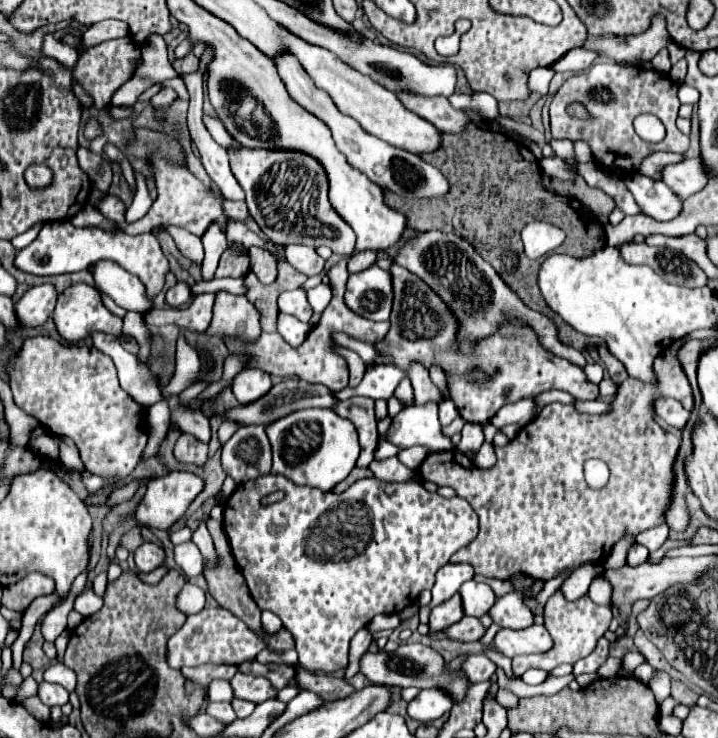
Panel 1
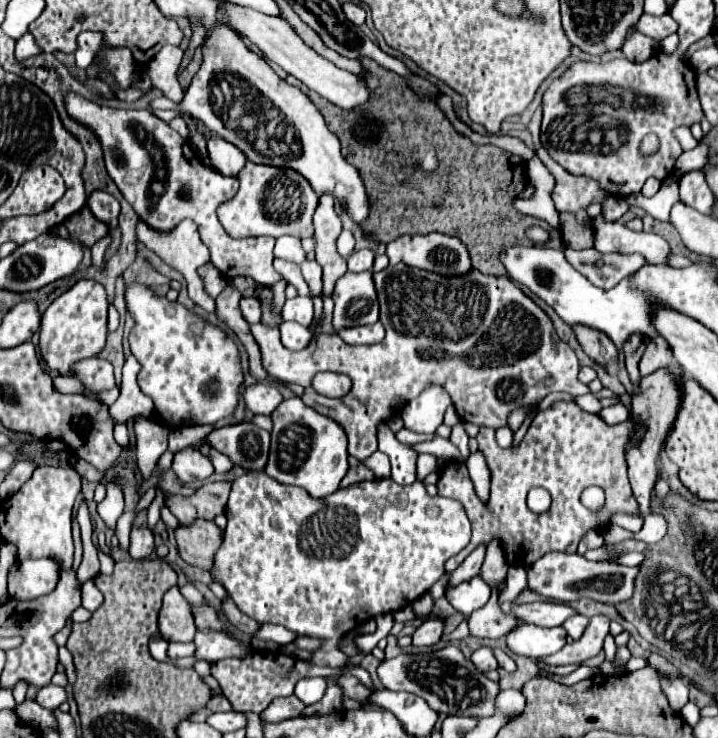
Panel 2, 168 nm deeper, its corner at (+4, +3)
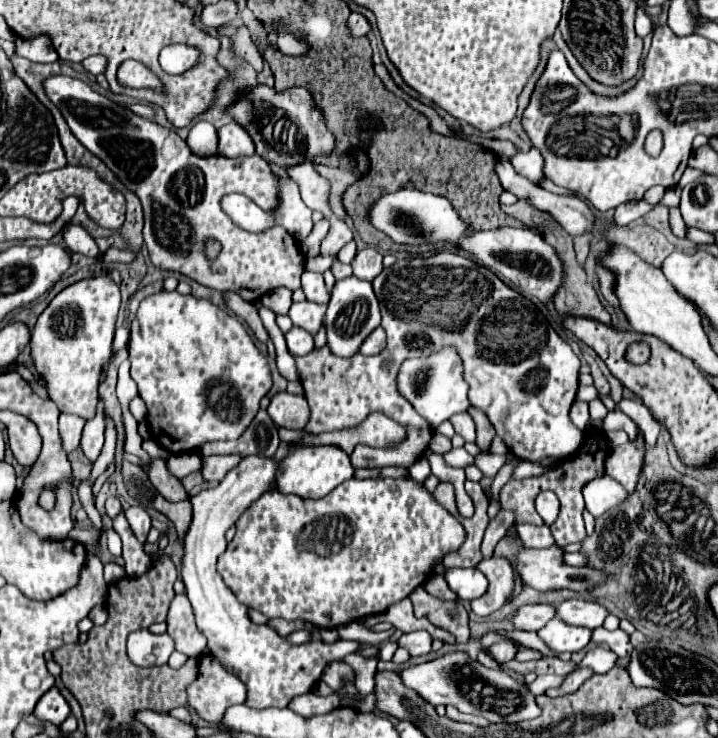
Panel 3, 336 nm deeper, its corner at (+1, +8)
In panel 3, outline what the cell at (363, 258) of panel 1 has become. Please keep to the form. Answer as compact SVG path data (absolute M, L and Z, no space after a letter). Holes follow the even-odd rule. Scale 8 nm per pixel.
M366 247L362 251L358 251L358 255L354 257L352 261L352 269L354 269L354 275L358 279L366 279L366 281L374 281L380 273L382 273L382 255L372 249L372 247Z

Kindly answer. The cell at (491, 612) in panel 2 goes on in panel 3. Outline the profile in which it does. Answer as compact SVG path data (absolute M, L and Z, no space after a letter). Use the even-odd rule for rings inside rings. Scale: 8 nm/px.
M524 605L516 611L512 623L516 629L540 631L554 617L556 617L554 605Z

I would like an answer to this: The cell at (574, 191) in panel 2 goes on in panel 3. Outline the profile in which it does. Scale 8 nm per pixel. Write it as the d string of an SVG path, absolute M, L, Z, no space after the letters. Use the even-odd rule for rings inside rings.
M532 147L528 153L516 153L510 157L510 163L514 167L516 173L524 175L526 179L538 183L540 179L544 179L542 175L542 165L544 165L544 159L542 155Z

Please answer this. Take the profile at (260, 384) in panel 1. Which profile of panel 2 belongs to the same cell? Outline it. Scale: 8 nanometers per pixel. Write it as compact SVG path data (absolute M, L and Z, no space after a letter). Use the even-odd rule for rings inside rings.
M251 384L243 390L243 400L245 406L253 412L253 414L265 414L269 416L283 400L283 396L279 394L277 386L273 384Z

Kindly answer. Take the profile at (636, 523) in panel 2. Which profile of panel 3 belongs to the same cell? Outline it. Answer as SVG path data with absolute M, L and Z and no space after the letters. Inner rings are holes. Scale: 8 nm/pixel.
M604 475L604 477L592 479L590 483L586 483L582 495L584 495L584 501L586 501L586 509L594 517L600 517L608 509L622 503L622 499L628 497L628 491L618 481Z

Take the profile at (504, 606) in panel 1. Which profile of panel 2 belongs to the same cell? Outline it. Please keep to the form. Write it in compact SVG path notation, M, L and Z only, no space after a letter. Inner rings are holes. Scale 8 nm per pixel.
M513 602L513 616L519 622L539 624L539 626L559 626L565 618L577 614L567 604L555 602L531 602L531 604L517 604Z

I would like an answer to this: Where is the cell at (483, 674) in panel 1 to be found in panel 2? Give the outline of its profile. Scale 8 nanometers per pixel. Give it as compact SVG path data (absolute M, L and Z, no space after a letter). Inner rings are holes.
M479 648L471 654L471 662L475 664L475 668L479 668L481 672L487 672L487 670L497 670L497 660L493 656L493 650L491 648Z

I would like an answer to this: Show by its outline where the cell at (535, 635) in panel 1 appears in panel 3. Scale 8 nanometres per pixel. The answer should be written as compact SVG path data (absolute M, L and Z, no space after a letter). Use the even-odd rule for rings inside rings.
M552 619L546 627L542 627L538 631L540 639L552 647L556 653L578 653L580 649L584 649L590 639L592 639L592 631L586 627L574 627L568 623L562 623L562 619Z

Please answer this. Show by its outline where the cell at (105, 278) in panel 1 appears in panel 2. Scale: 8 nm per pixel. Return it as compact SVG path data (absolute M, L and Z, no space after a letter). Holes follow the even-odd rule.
M139 282L125 286L125 304L135 320L135 326L129 334L129 344L133 356L141 362L143 370L139 372L139 388L155 402L155 412L167 428L177 428L185 424L187 418L195 418L197 424L217 424L219 420L233 414L237 406L239 384L243 380L239 352L235 342L217 326L209 324L205 318L195 316L177 302L157 296L151 288Z

